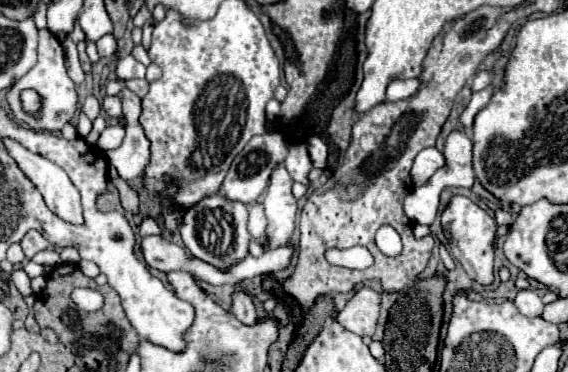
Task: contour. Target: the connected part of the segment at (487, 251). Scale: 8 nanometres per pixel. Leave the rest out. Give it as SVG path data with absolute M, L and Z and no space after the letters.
M453 196L441 216L441 224L445 234L449 236L449 250L465 268L467 276L481 286L493 284L493 258L495 258L495 220L471 202L467 196Z

